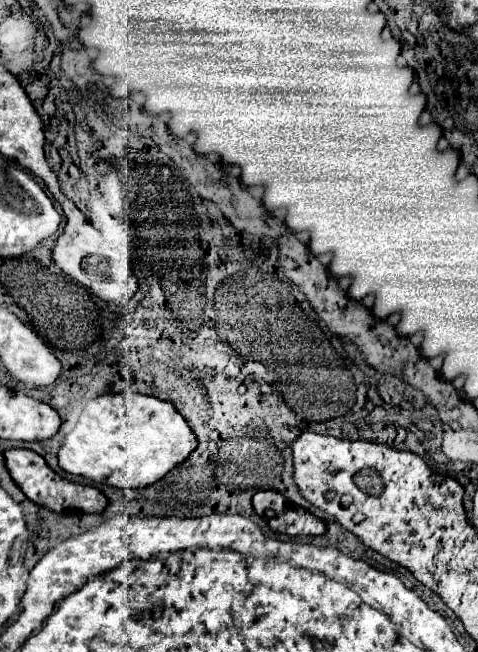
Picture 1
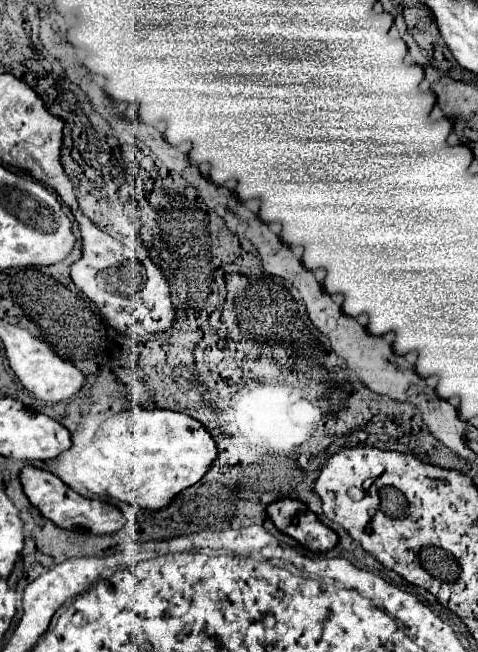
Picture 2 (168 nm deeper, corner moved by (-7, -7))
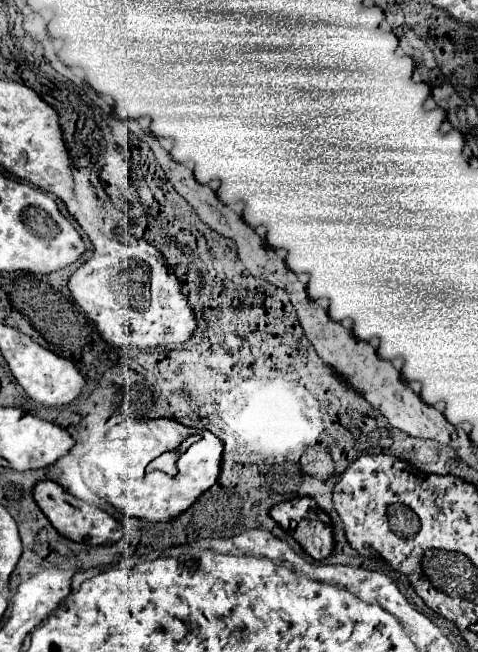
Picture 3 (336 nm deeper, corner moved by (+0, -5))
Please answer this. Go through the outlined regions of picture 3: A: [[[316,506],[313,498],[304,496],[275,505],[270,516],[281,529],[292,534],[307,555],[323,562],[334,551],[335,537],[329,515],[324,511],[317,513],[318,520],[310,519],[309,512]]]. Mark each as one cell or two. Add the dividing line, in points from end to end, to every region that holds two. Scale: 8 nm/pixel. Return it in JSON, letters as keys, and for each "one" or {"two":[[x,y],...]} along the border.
{"A":"one"}

